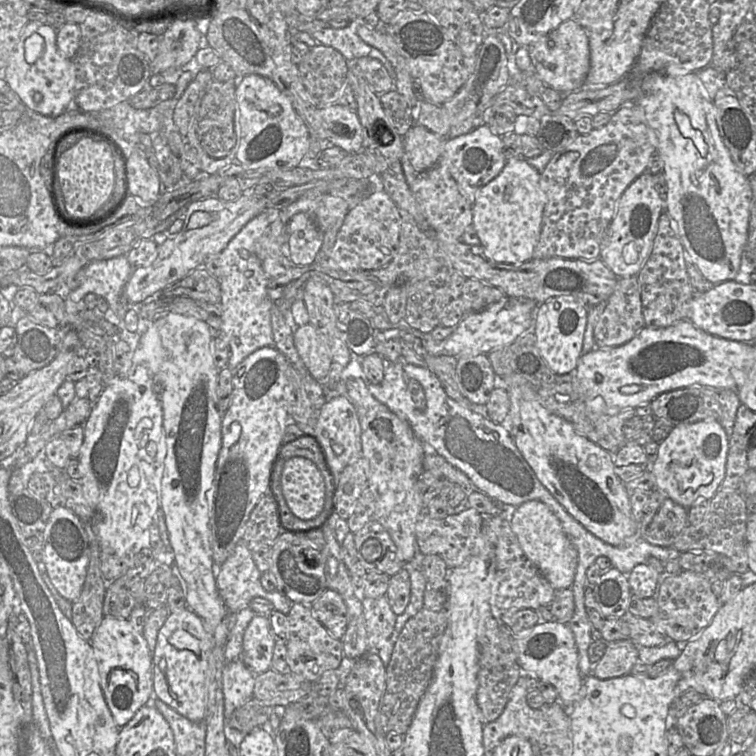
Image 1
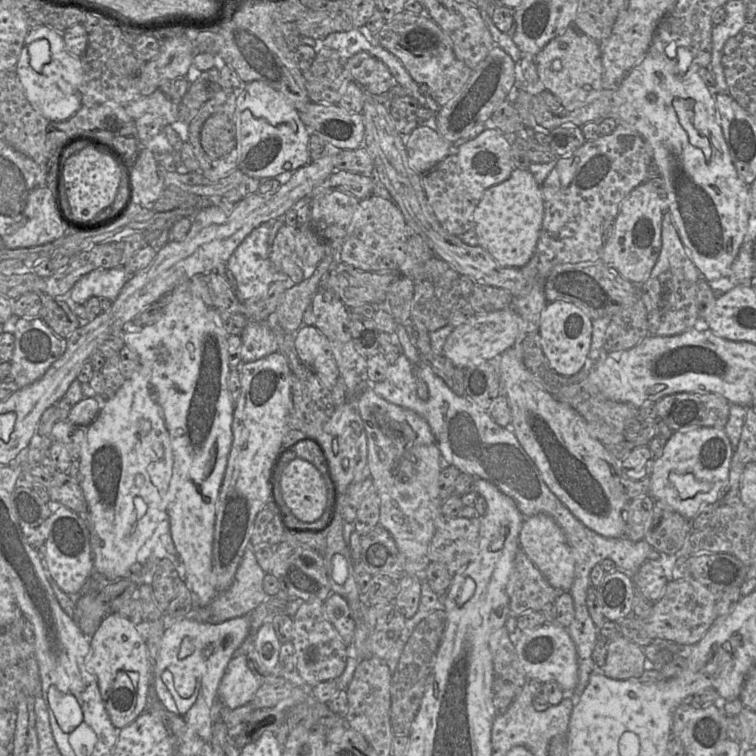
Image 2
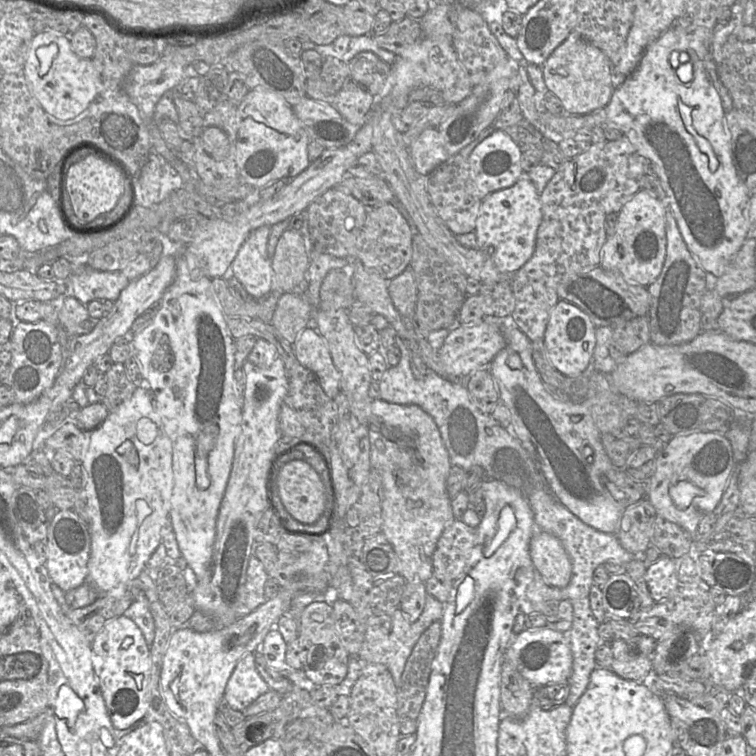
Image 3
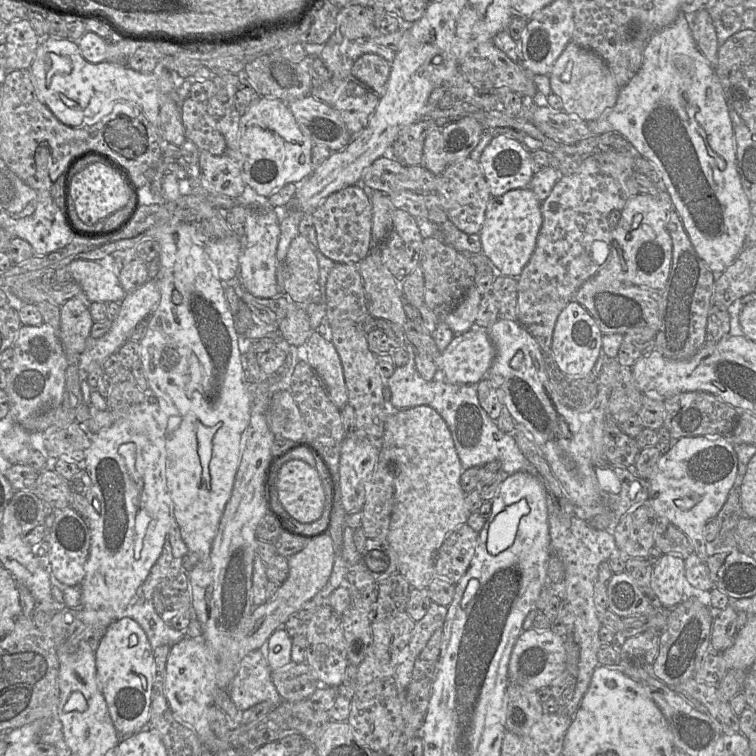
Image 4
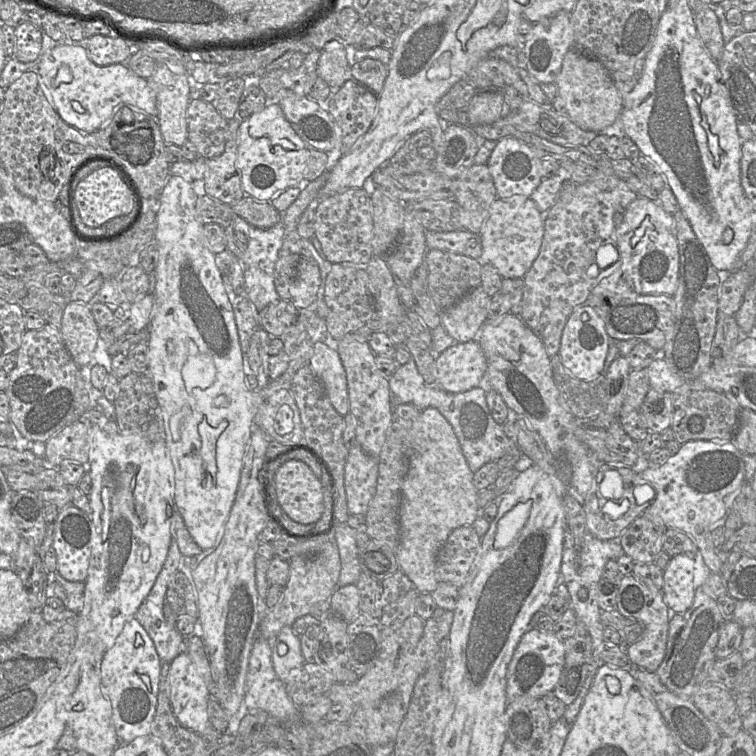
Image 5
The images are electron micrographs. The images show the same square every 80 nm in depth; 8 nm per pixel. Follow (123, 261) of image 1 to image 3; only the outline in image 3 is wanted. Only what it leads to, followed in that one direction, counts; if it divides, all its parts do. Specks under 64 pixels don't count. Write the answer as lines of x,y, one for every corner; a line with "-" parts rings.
72,261
72,272
66,281
66,296
74,296
87,305
92,300
108,299
116,301
129,279
122,271
101,271
88,267
82,261

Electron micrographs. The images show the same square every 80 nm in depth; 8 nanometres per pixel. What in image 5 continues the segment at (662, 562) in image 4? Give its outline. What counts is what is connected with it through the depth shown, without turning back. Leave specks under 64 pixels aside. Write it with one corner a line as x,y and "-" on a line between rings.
676,555
670,558
663,570
661,588
664,601
672,614
687,611
694,600
694,556

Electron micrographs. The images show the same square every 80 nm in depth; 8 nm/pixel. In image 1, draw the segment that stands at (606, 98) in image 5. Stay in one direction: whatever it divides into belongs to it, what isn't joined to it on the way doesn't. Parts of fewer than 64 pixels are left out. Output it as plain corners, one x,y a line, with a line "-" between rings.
574,19
563,22
527,49
534,72
547,87
563,95
583,88
590,69
589,38
587,31

